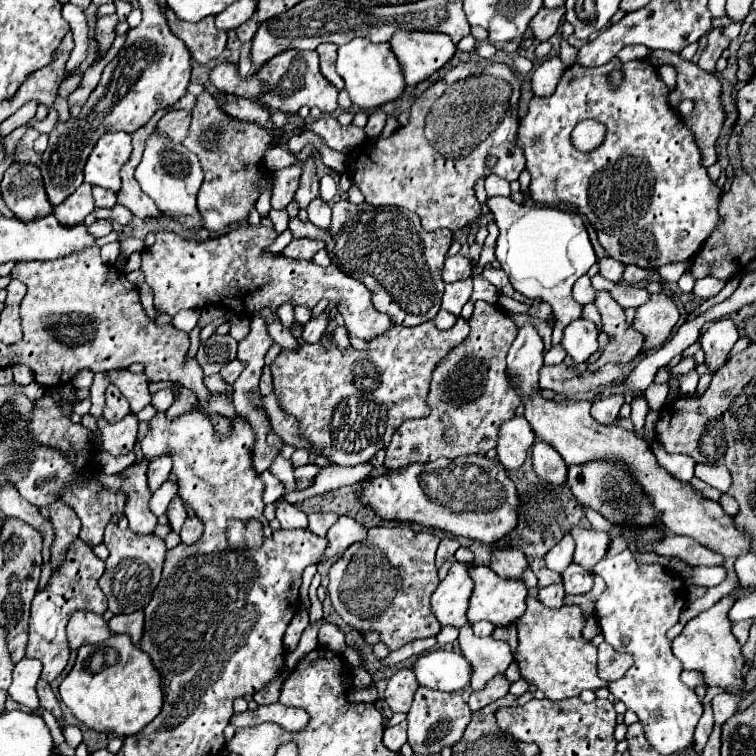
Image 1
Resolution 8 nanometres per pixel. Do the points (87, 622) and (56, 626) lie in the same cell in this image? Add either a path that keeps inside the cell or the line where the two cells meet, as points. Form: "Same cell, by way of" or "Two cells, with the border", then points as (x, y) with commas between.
Two cells, with the border (50, 684), (59, 677), (69, 660), (71, 649), (68, 645), (66, 627), (70, 617), (77, 610), (86, 610), (103, 615)

